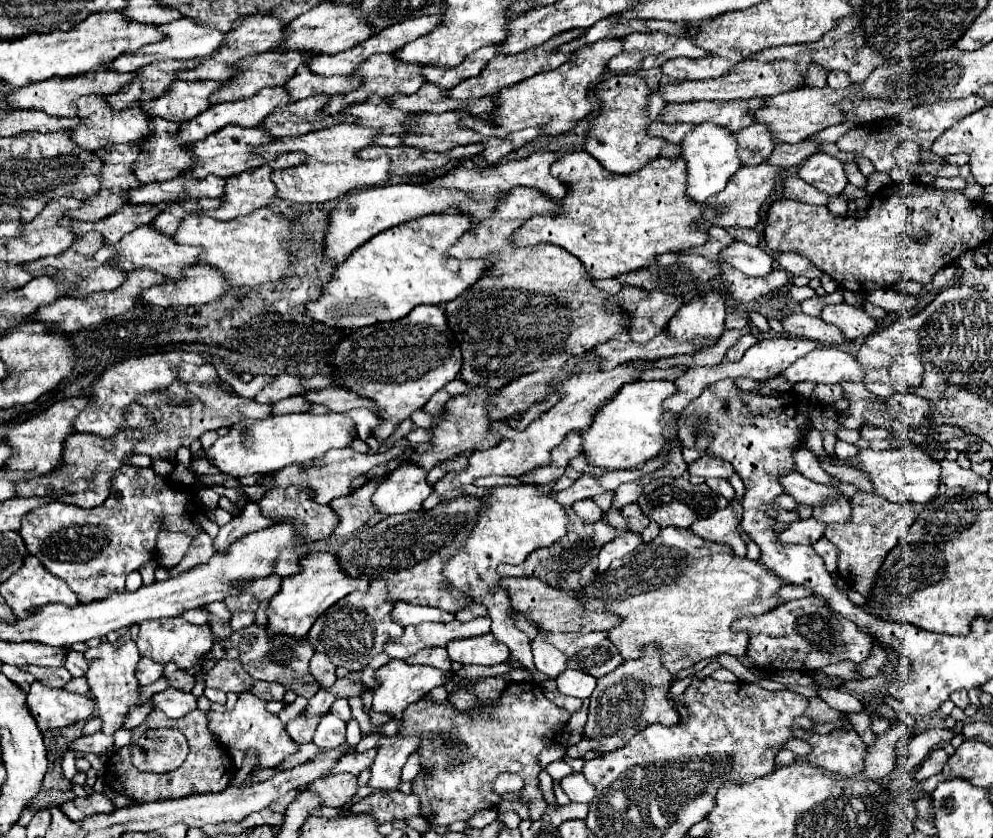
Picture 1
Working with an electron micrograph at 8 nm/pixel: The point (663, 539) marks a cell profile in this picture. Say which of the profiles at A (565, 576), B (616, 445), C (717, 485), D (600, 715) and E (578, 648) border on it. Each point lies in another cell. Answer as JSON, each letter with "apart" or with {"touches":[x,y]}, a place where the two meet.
{"A":{"touches":[589,583]},"B":"apart","C":"apart","D":{"touches":[660,657]},"E":{"touches":[615,646]}}

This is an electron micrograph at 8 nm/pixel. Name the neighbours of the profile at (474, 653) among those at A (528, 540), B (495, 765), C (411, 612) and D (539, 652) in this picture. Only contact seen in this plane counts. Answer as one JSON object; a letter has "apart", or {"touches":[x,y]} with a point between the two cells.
{"A":{"touches":[501,642]},"B":"apart","C":"apart","D":"apart"}

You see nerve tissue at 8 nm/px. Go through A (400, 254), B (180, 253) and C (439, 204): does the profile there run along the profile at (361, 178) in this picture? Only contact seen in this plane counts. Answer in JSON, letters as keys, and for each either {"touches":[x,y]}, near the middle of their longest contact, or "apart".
{"A":"apart","B":"apart","C":{"touches":[358,191]}}

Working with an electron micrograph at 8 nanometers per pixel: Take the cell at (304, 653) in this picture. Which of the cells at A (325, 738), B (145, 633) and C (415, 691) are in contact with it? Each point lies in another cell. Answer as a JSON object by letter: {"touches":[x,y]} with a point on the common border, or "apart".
{"A":"apart","B":{"touches":[210,647]},"C":"apart"}

